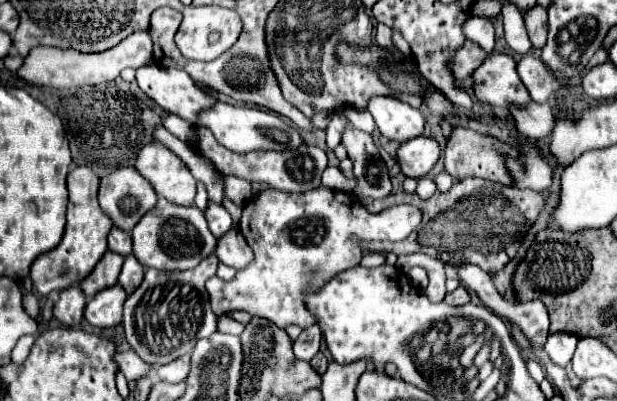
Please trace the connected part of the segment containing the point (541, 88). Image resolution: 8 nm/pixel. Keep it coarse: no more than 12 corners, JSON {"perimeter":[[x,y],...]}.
{"perimeter":[[536,57],[516,65],[524,87],[534,99],[548,99],[558,79]]}

